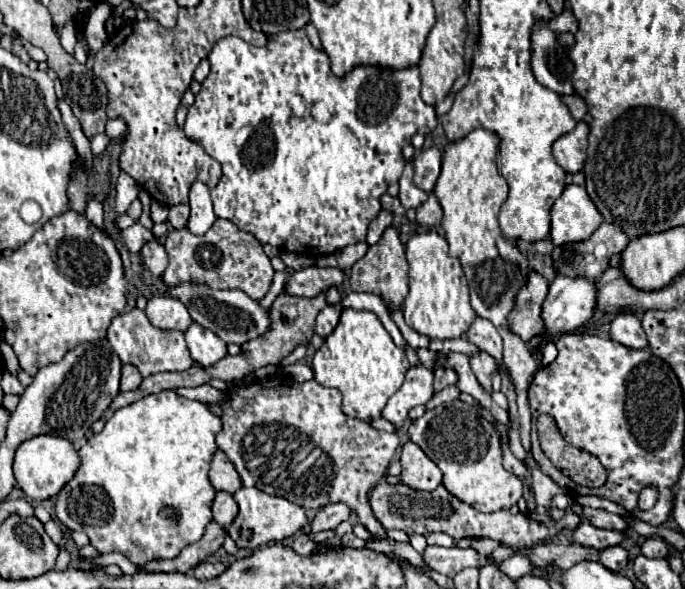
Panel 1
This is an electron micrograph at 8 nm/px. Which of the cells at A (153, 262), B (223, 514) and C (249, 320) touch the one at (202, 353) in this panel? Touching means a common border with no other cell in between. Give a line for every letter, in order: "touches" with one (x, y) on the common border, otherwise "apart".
A: apart
B: apart
C: touches (211, 330)

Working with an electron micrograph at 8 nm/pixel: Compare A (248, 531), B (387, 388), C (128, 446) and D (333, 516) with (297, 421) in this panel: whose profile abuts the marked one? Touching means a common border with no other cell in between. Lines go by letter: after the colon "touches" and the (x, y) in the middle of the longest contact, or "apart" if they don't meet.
A: touches (276, 495)
B: touches (340, 400)
C: touches (219, 433)
D: touches (338, 502)

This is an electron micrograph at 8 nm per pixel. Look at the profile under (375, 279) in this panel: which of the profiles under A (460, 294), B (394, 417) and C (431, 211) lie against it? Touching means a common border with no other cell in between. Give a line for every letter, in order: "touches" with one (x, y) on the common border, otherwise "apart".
A: touches (407, 276)
B: apart
C: apart

